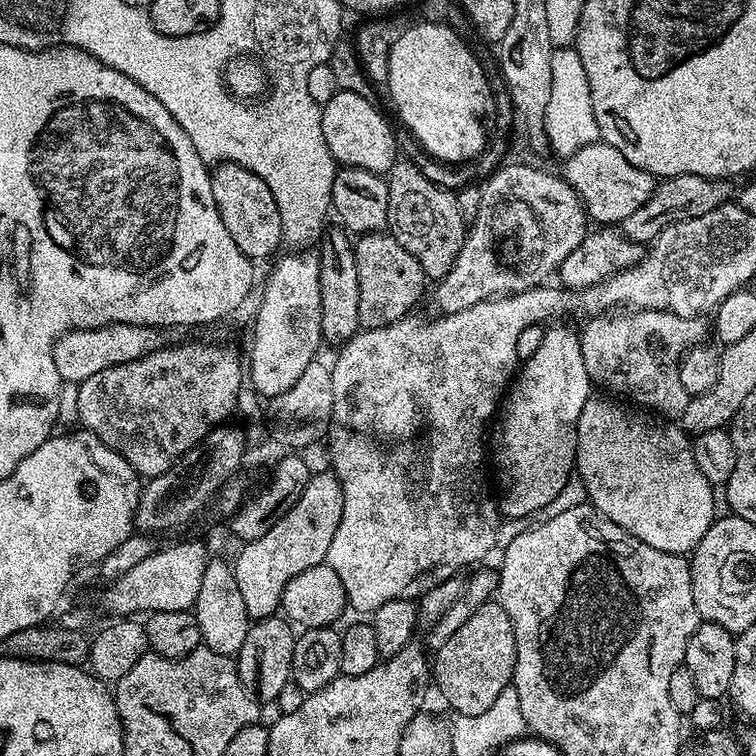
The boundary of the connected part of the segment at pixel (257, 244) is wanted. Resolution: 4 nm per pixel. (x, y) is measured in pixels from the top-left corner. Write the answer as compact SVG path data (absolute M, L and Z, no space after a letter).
M221 162L211 169L211 174L218 214L222 214L222 223L230 238L234 238L238 250L242 250L242 254L246 254L253 262L260 262L267 256L275 257L281 251L280 244L283 245L285 239L282 214L278 214L278 202L274 202L270 186L266 186L266 182L258 178L258 174L237 164Z

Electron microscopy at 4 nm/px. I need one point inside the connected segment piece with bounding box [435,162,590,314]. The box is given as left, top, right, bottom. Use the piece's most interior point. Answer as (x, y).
(529, 222)

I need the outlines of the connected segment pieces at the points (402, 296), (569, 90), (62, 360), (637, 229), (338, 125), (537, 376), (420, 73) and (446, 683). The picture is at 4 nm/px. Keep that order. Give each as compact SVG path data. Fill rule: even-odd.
M387 231L365 232L355 241L358 262L358 318L365 329L384 328L403 320L424 296L426 277L418 258Z
M575 47L557 48L550 58L550 103L546 105L544 129L548 135L551 155L567 158L578 154L584 146L600 140L598 122L594 118L594 106L590 98L590 82L586 82L586 70L582 58L578 58Z
M107 324L101 328L74 328L57 336L54 346L54 364L58 366L61 381L81 384L90 374L122 366L150 354L158 346L157 333L141 324Z
M678 174L661 179L648 201L638 206L638 210L634 210L634 214L630 214L630 218L624 220L622 231L629 240L651 242L666 225L690 218L702 218L702 214L710 214L710 210L729 203L734 196L732 186L727 180L711 180L698 174Z
M339 92L322 105L322 138L335 158L337 165L345 168L361 168L386 174L398 159L396 136L388 120L372 105L373 101L362 94Z
M564 322L545 327L538 351L530 359L523 361L518 375L502 400L502 415L499 417L500 449L496 452L496 476L500 479L498 507L501 517L510 520L524 520L535 512L536 515L543 513L544 508L554 502L554 498L558 498L562 486L566 486L574 472L578 414L582 414L582 406L586 406L593 395L594 385L586 374L586 362L582 362L579 331L560 323Z
M419 22L406 32L401 31L392 41L388 52L388 79L386 87L392 95L392 104L400 120L412 131L419 147L435 160L446 164L467 164L488 145L490 117L496 111L492 87L488 84L485 65L468 49L465 37L448 24Z
M499 602L483 604L470 618L447 640L446 646L435 649L430 672L434 677L434 688L444 695L444 700L453 708L456 716L482 714L512 684L512 675L516 669L516 643L514 626L510 626L510 614L502 610Z

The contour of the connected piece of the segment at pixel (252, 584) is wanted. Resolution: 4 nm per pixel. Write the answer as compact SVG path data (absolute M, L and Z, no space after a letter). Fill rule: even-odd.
M313 471L306 490L302 490L302 498L294 502L290 514L282 517L270 529L270 534L262 534L262 538L247 541L241 547L244 549L234 559L234 571L238 590L242 590L242 599L253 621L277 615L286 586L294 574L302 574L302 570L310 570L310 566L327 561L330 542L334 542L334 530L338 530L338 522L342 518L343 497L335 472Z

